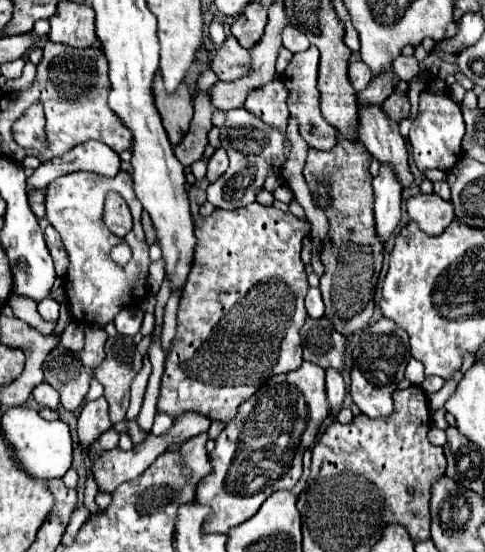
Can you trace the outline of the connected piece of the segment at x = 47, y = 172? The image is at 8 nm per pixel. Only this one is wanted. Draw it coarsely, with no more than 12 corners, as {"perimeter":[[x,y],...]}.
{"perimeter":[[82,142],[40,164],[26,188],[46,188],[70,172],[114,178],[118,154],[102,142]]}

